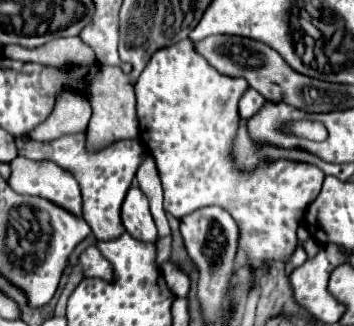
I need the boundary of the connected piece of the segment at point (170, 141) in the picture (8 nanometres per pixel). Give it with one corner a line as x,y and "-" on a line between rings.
191,39
159,49
157,53
153,53
149,65
143,69
135,85
139,137
147,147
145,151
157,163
167,213
171,213
173,217
185,217
187,213
199,207
219,205
229,211
239,225
237,255
243,255
253,261
287,261
287,257
297,247
297,229
303,213
311,203
313,195
321,191
325,173
321,173
321,169
317,169
315,165
289,159
269,159
265,163
259,163
253,171
241,171
237,167
233,155
233,141
237,137
241,121
239,99
245,89
249,89
249,83
245,79
223,77
223,73
217,73
217,69
207,65
205,57
195,51

